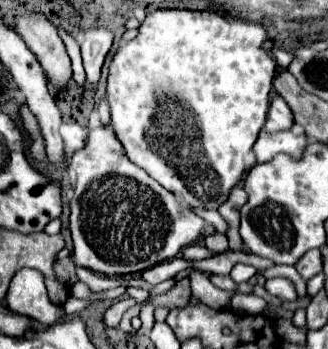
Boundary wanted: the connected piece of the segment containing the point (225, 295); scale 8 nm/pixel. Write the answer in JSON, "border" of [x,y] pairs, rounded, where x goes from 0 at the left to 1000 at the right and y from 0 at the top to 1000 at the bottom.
{"border":[[[582,782],[582,845],[655,891],[686,891],[686,885],[698,885],[698,857],[710,840],[655,822],[613,782]]]}

